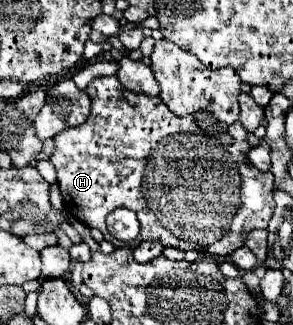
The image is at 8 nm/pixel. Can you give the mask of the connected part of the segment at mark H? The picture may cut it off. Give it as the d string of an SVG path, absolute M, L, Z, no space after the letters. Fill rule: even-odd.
M116 76L96 78L88 84L86 94L92 100L88 120L78 128L56 134L54 154L50 156L64 196L64 208L70 216L88 228L98 228L104 234L104 240L112 242L116 248L136 248L140 242L160 240L164 246L198 250L204 256L228 256L232 250L244 246L244 238L250 230L268 228L274 212L274 176L256 170L248 162L246 152L250 146L246 140L234 140L228 132L204 132L192 116L180 118L172 114L160 98L126 90ZM114 208L130 208L136 212L140 234L134 240L122 242L108 232L106 216Z

